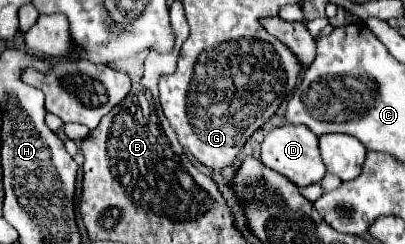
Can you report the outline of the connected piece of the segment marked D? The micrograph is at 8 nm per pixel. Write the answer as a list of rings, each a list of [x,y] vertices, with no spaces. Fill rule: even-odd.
[[[286,123],[278,129],[272,129],[266,135],[266,139],[262,141],[260,161],[266,167],[270,167],[276,173],[290,179],[298,187],[308,187],[312,183],[318,183],[326,173],[326,167],[322,165],[322,159],[320,159],[320,153],[318,153],[318,137],[310,129],[306,129],[306,125]]]

